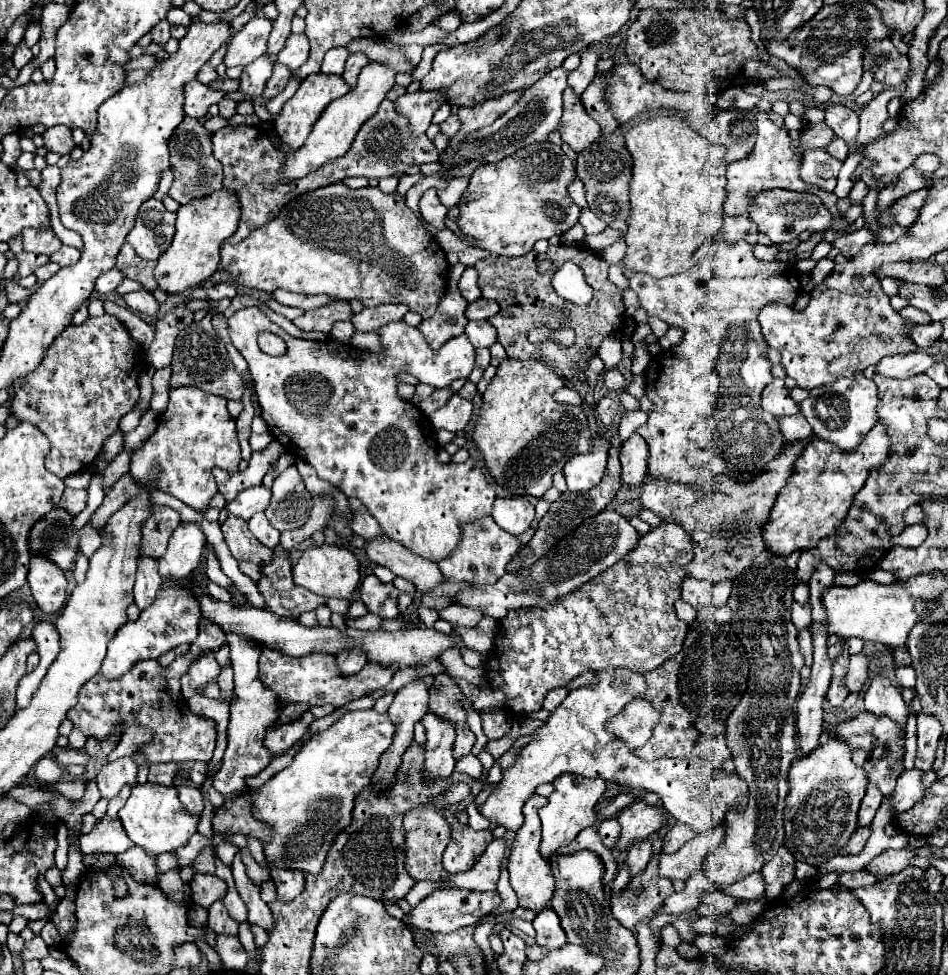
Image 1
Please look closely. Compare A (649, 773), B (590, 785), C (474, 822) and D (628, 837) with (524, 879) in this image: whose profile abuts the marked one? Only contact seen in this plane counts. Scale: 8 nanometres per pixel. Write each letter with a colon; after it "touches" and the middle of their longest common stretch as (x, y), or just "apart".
A: touches (523, 813)
B: touches (540, 832)
C: apart
D: apart

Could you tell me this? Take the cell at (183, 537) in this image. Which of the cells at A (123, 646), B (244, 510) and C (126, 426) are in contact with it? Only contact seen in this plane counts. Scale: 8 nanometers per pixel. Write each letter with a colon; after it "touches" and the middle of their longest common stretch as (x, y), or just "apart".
A: touches (172, 583)
B: apart
C: apart

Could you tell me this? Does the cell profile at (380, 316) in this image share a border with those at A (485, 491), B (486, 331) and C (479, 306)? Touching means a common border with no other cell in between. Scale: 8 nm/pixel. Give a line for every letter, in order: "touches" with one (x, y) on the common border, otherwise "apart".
A: touches (389, 323)
B: apart
C: apart

